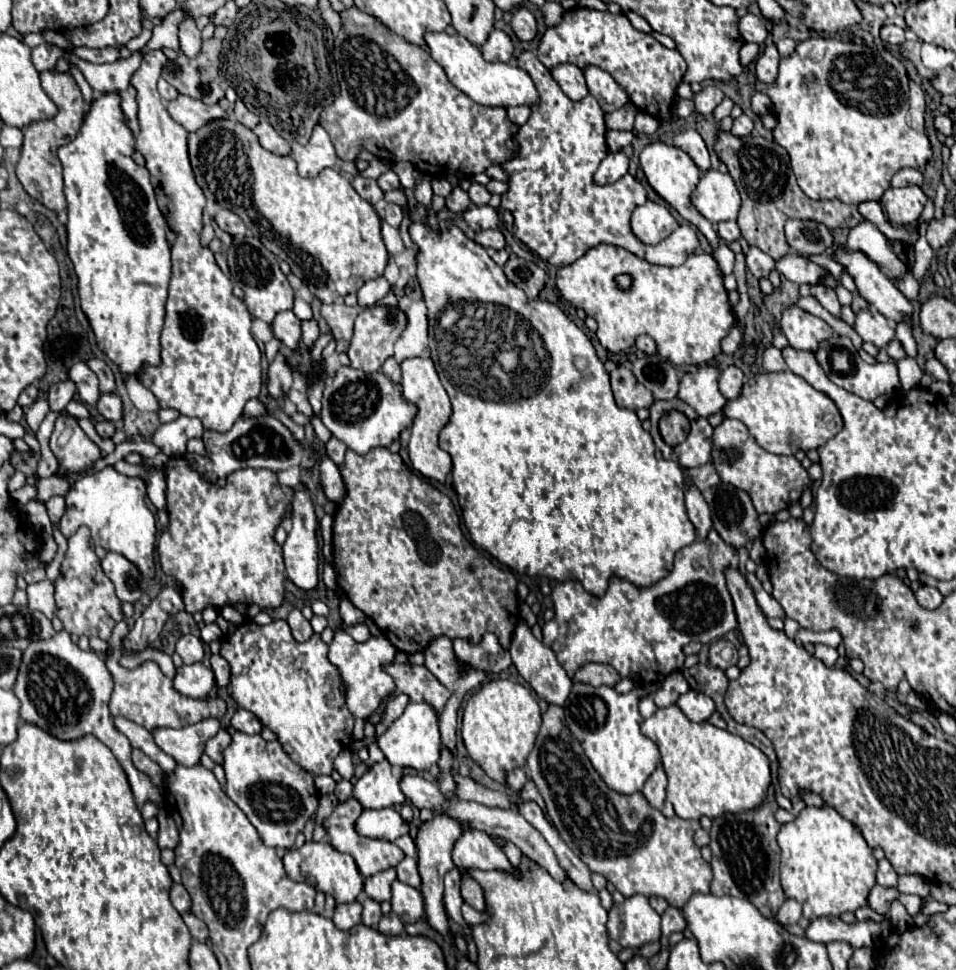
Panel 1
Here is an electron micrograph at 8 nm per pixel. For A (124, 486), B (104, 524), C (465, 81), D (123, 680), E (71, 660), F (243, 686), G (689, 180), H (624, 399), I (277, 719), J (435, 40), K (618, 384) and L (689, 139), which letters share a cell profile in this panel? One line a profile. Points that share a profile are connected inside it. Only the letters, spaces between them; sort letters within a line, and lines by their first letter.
A B
C J
D
E
F I
G
H K
L

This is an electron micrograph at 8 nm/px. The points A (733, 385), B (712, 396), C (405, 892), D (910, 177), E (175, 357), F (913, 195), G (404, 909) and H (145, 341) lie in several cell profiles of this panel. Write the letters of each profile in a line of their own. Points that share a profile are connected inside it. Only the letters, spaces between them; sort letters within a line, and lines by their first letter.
A
B
C G
D
E
F
H

